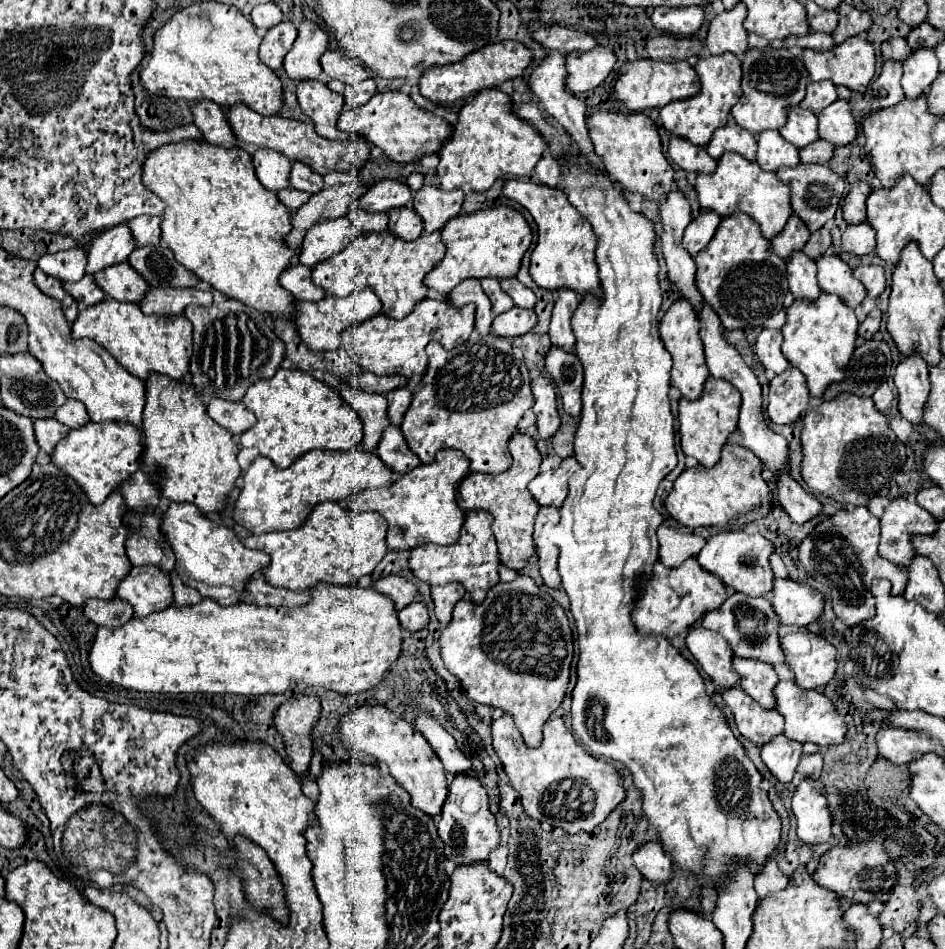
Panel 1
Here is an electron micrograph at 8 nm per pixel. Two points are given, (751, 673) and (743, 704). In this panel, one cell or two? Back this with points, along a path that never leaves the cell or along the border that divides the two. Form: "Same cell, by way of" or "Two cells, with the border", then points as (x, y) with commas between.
Two cells, with the border (738, 684), (752, 699), (760, 703), (764, 709), (770, 710), (775, 708)

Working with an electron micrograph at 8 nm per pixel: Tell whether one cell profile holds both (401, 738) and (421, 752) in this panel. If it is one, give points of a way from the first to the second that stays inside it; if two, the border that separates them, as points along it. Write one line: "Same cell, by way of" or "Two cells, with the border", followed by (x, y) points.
Same cell, by way of (407, 747)

